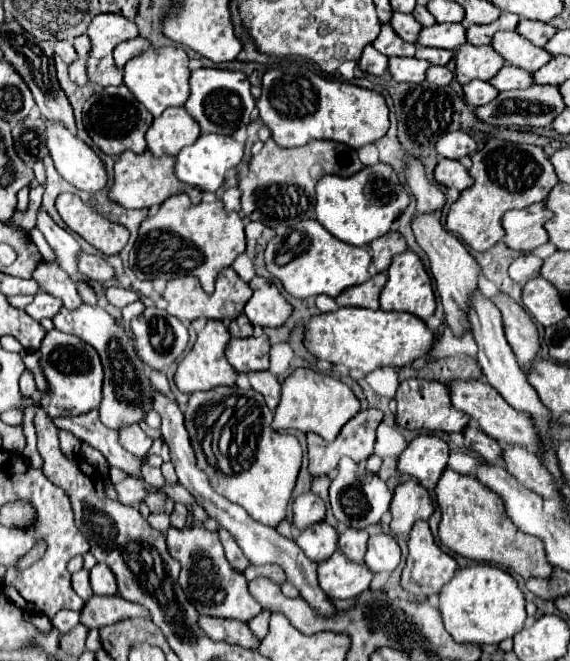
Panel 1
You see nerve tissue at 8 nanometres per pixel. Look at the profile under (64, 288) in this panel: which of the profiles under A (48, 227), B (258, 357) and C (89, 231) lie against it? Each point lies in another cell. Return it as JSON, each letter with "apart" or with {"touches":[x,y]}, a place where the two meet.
{"A":{"touches":[65,270]},"B":"apart","C":"apart"}

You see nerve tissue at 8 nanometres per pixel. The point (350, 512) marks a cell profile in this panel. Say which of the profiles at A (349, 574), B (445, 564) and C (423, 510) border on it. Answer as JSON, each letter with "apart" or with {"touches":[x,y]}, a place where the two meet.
{"A":"apart","B":"apart","C":{"touches":[390,504]}}

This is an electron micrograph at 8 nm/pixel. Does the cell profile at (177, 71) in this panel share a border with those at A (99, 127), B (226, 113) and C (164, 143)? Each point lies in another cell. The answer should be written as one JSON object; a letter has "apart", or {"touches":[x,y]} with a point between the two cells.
{"A":{"touches":[139,100]},"B":{"touches":[189,89]},"C":{"touches":[168,107]}}

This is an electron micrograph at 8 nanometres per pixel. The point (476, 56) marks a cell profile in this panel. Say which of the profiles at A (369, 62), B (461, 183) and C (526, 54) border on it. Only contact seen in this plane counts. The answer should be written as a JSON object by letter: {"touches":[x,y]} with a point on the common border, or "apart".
{"A":"apart","B":"apart","C":{"touches":[498,53]}}

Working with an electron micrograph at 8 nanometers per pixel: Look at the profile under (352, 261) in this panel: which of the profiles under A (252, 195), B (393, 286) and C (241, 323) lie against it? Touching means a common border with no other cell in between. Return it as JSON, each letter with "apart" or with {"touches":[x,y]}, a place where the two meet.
{"A":{"touches":[306,219]},"B":"apart","C":"apart"}

